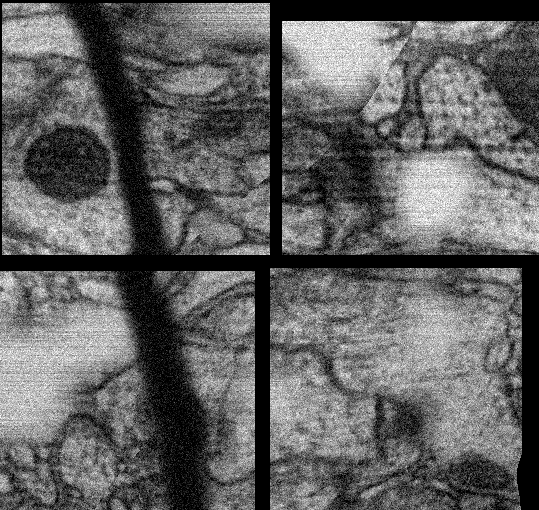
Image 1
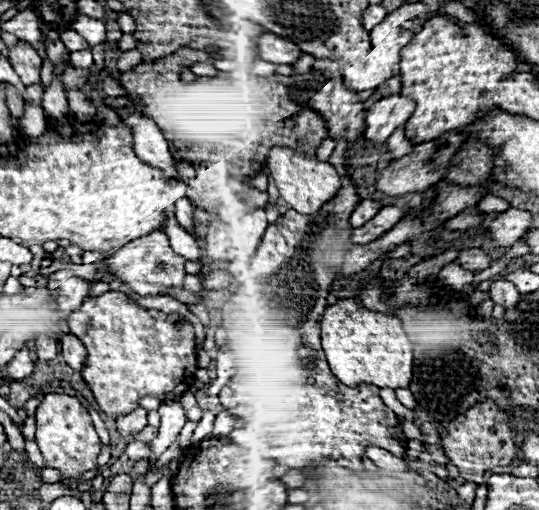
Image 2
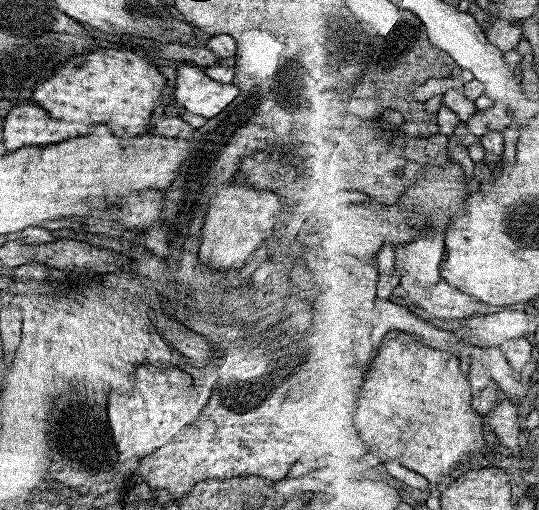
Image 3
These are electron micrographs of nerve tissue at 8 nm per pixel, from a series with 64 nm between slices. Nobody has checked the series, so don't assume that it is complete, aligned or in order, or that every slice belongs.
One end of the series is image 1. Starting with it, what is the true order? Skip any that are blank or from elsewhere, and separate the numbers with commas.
1, 3, 2

